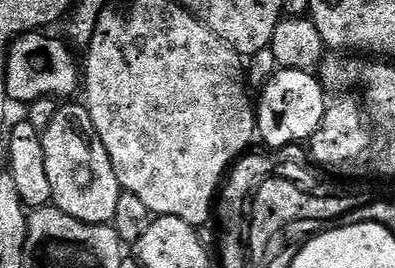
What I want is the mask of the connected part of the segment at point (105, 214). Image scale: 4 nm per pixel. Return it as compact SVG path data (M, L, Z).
M78 101L59 106L56 117L52 117L52 125L48 125L48 129L42 132L44 165L48 169L48 182L52 184L52 203L64 213L85 223L110 225L114 222L116 201L120 201L123 189L118 183L116 169L112 169L108 149L104 149L104 141L100 141L100 133L96 133L96 125L92 125L90 110L81 102L74 102Z

